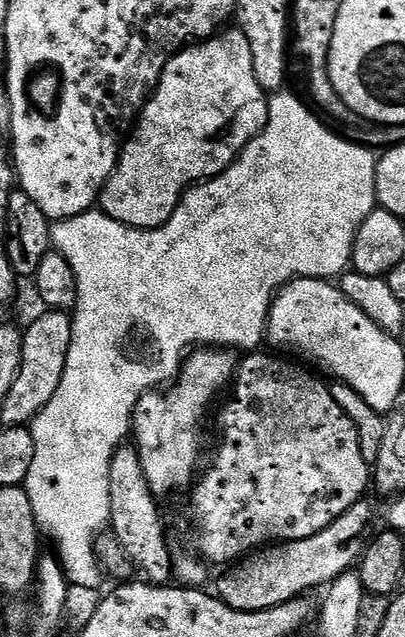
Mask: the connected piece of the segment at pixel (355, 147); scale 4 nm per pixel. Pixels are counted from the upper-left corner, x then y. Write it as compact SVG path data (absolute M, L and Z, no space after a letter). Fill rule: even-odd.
M278 90L271 95L274 97L271 98L270 104L268 100L264 108L265 123L261 125L258 135L242 149L242 155L214 179L199 182L187 188L183 192L181 200L174 207L174 213L170 215L170 220L161 224L159 228L129 228L126 224L116 222L101 210L91 210L85 212L83 216L59 220L51 227L50 238L53 251L58 252L68 262L74 275L78 296L74 299L70 321L72 338L68 346L60 384L56 386L56 392L52 394L49 402L38 411L38 415L29 425L30 443L34 445L34 453L32 454L32 466L28 466L24 487L28 502L32 506L34 524L45 539L47 536L54 543L53 555L62 565L66 579L73 587L75 584L78 588L98 588L102 584L102 572L98 569L94 539L97 538L98 531L101 528L105 529L110 523L107 468L110 465L114 449L123 447L125 440L122 439L125 436L127 439L131 435L133 408L138 404L139 397L171 381L176 374L174 370L177 362L179 365L187 350L198 350L203 346L213 346L218 350L257 349L263 343L266 335L266 315L270 312L270 301L274 299L278 289L294 280L329 281L334 278L330 276L338 276L345 268L351 267L350 251L354 245L358 227L362 225L364 218L368 218L368 214L374 212L376 207L374 199L375 153L357 142L349 144L348 141L341 140L336 133L329 132L292 93L286 91ZM130 331L134 331L135 342L142 344L142 348L138 348L134 352L134 356L138 360L133 360L122 349L130 340Z

